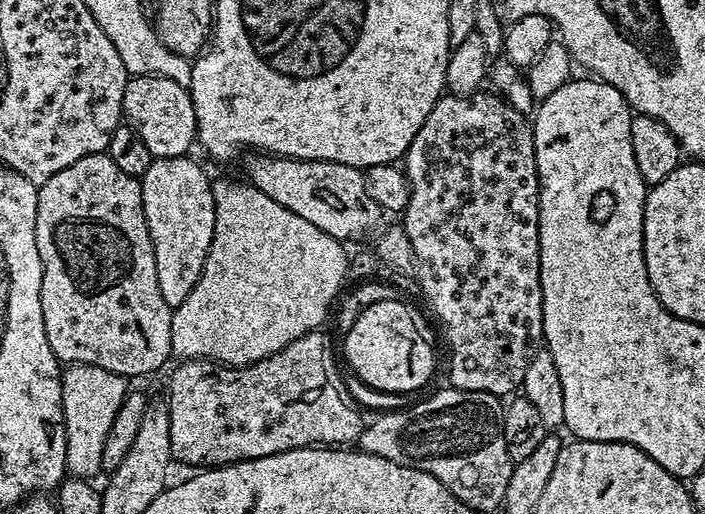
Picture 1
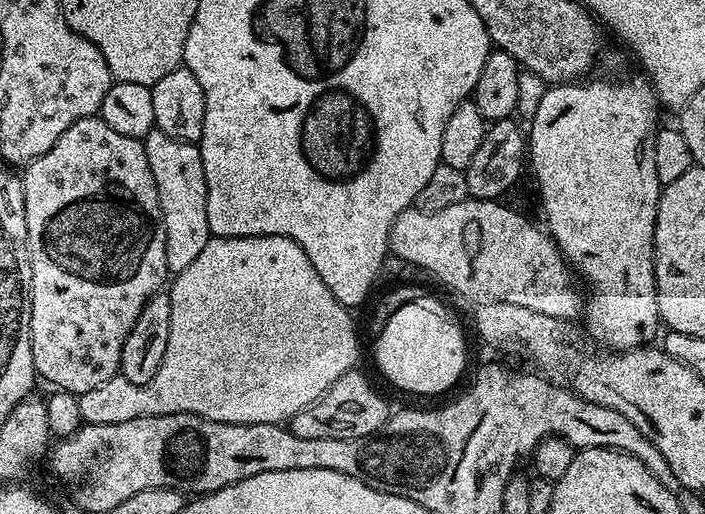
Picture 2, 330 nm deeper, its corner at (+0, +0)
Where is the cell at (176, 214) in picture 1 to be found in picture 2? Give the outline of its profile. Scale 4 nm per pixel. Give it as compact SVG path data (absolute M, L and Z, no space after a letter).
M151 131L144 137L146 162L150 162L150 174L154 174L154 182L158 186L158 202L162 210L162 226L166 230L166 266L169 273L175 274L186 270L210 238L206 222L206 174L202 170L202 154L196 144L187 144L181 140L170 138L170 134Z

